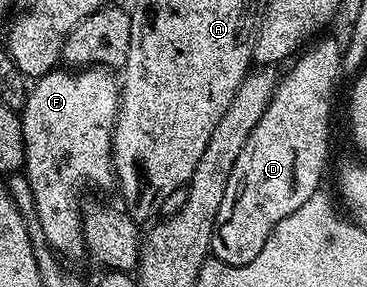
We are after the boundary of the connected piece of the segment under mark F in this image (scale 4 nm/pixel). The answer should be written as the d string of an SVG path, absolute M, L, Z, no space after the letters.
M93 65L91 68L54 68L31 83L20 114L22 140L24 141L23 177L28 179L32 193L32 210L40 225L43 241L57 255L67 250L80 250L84 245L81 226L81 203L76 203L80 182L93 182L96 186L112 186L112 133L120 111L120 88L111 69Z

